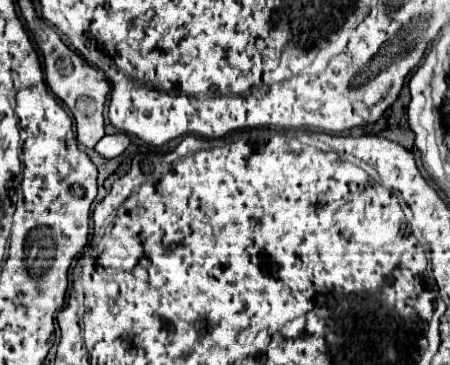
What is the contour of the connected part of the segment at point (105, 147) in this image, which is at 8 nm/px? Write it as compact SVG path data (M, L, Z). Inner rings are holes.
M112 134L112 136L104 136L98 144L96 144L96 152L100 154L100 156L104 156L104 158L116 158L116 156L120 156L124 150L126 150L126 146L128 146L128 136L126 134Z

